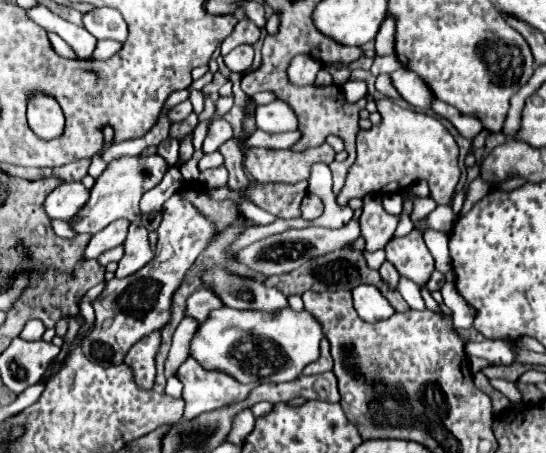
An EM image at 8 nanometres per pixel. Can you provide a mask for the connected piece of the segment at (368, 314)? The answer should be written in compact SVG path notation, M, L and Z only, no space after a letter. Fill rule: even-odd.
M358 286L352 292L354 298L354 310L364 322L378 322L386 320L394 314L394 308L388 304L388 300L380 294L376 286Z

